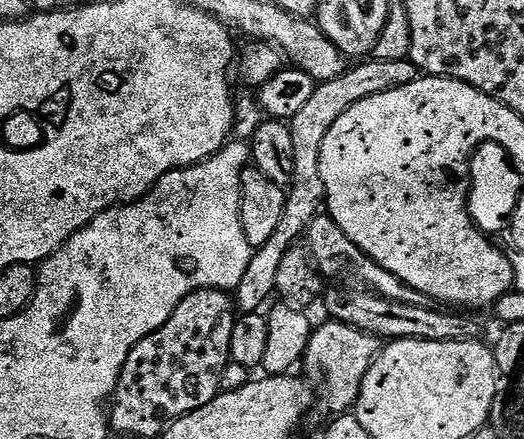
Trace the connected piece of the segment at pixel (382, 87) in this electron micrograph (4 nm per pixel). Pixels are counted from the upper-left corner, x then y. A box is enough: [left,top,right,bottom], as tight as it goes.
[233,57,419,312]

